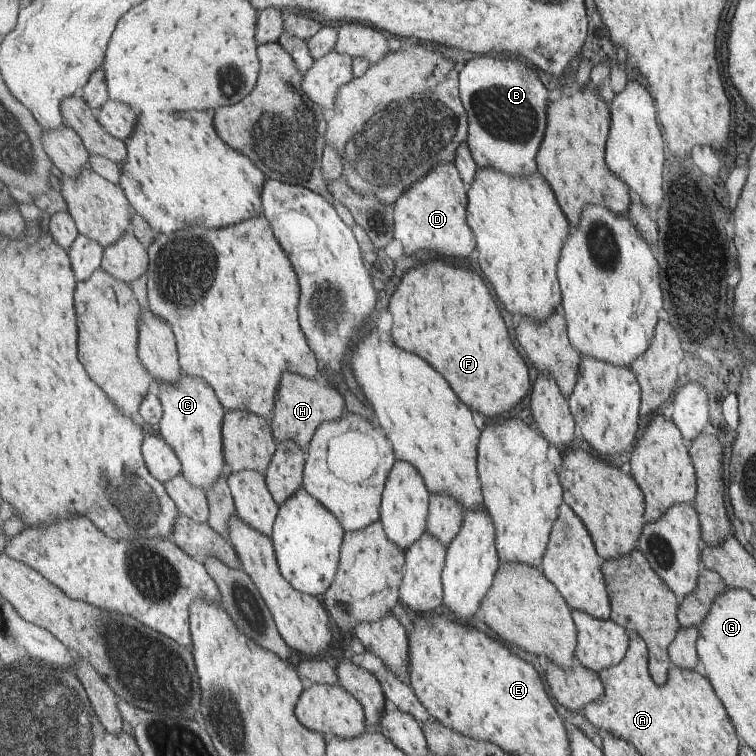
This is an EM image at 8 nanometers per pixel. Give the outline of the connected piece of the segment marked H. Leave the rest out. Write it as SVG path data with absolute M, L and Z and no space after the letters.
M297 373L284 376L280 384L279 400L276 402L275 416L271 420L272 430L277 442L294 440L308 451L313 437L321 424L339 419L345 408L345 398L332 383L320 377L306 377Z

